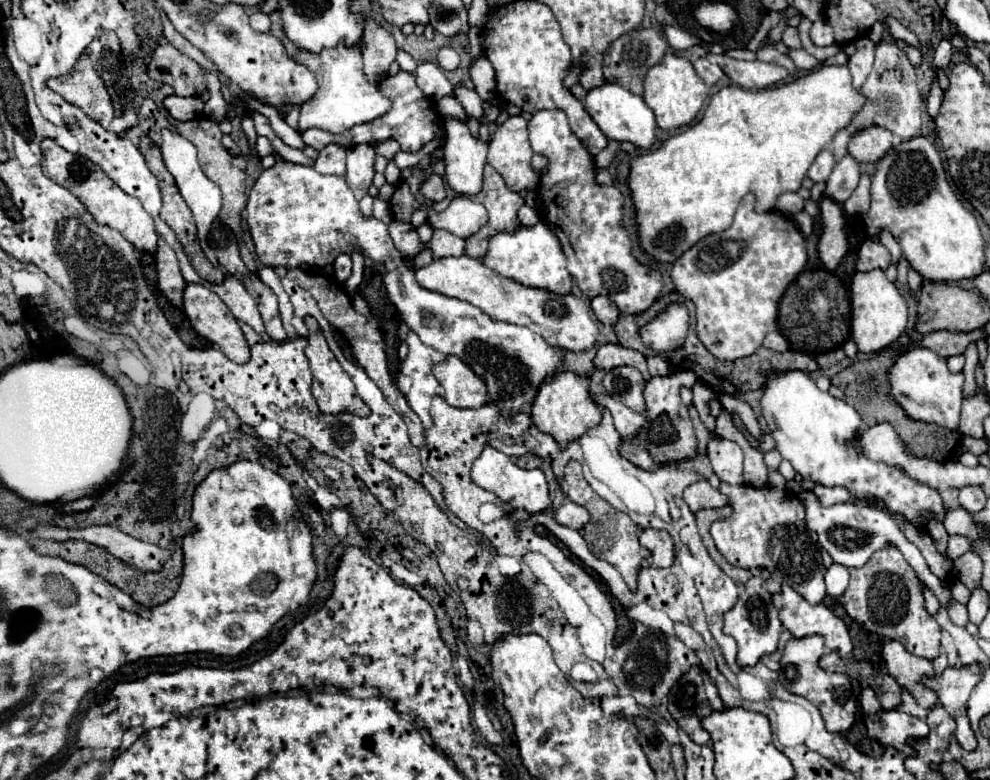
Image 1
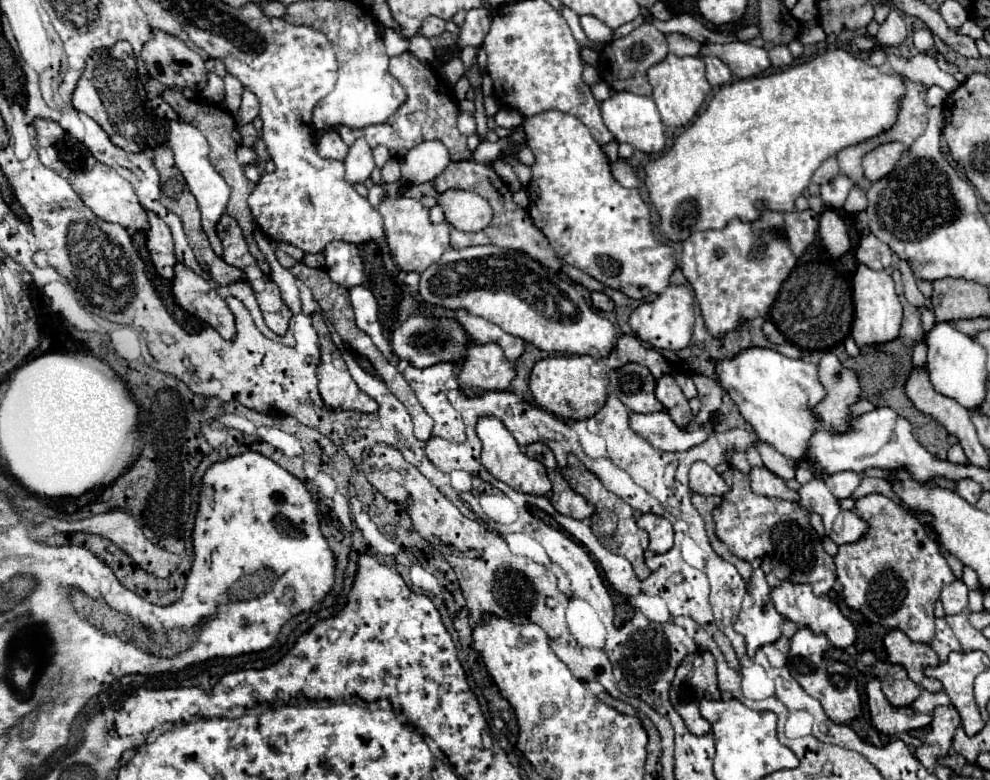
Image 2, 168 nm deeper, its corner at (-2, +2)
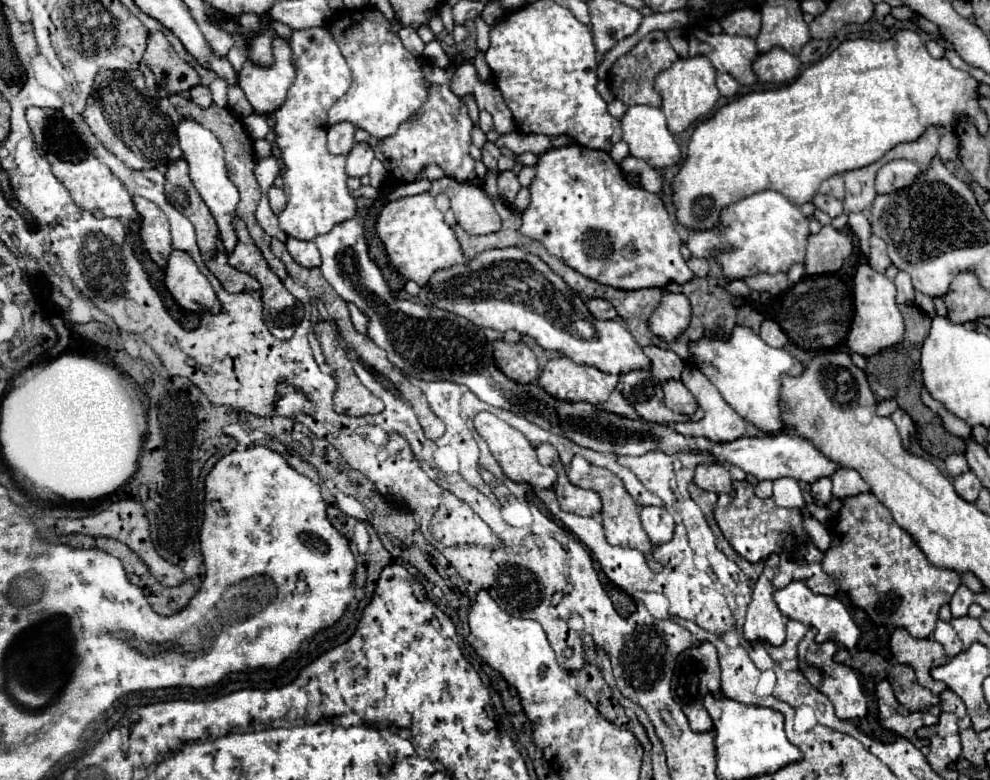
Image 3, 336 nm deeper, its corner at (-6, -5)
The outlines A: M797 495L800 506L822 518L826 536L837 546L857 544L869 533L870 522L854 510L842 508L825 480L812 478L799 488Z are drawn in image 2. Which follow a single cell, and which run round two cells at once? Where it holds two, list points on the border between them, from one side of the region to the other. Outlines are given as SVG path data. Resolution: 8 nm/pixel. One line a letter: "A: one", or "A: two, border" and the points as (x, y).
A: one

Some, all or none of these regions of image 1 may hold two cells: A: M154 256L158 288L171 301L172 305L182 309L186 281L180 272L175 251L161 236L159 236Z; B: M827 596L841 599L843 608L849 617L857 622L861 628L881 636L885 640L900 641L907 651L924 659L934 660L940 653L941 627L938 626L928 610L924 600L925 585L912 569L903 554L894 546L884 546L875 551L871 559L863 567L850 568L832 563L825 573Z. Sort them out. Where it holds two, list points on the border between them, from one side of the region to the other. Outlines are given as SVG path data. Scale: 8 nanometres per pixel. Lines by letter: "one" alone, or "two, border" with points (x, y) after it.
A: one
B: two, border (849, 569), (848, 582), (840, 596), (841, 598)

